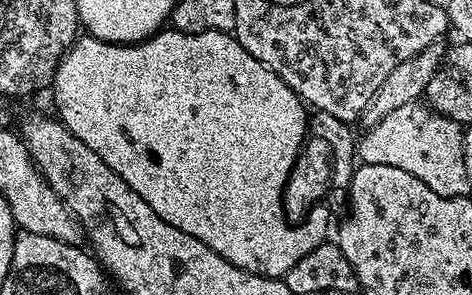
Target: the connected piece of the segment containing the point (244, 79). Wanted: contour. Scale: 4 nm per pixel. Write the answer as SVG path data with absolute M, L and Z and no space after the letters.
M159 30L155 32L153 36L149 36L146 40L141 40L138 44L109 44L89 34L79 35L74 45L71 46L65 56L63 56L54 75L52 93L54 92L54 104L58 107L58 112L56 111L57 119L61 120L65 128L72 134L76 134L76 138L80 138L80 142L84 142L84 146L96 150L96 154L100 154L100 158L104 158L104 162L108 162L108 166L112 166L112 170L116 170L116 174L120 174L120 178L124 178L124 182L128 182L128 186L132 186L132 190L136 190L136 194L140 194L140 198L144 198L144 202L148 202L148 206L152 206L152 210L156 210L156 214L160 214L160 218L164 218L164 222L168 222L168 226L176 226L180 230L184 230L184 234L192 234L192 238L200 238L200 242L204 242L204 246L216 250L216 254L220 254L220 258L232 262L232 266L236 266L240 270L250 272L254 276L285 277L286 272L292 270L292 266L296 266L296 262L300 262L300 258L304 258L304 254L312 254L312 250L316 250L316 246L327 243L329 236L326 235L330 232L330 212L324 208L325 206L317 206L311 209L306 220L300 225L290 225L289 222L285 220L285 214L282 212L282 191L285 188L285 180L293 168L294 159L298 156L298 152L303 146L303 141L306 140L308 136L307 105L267 66L267 64L262 64L256 58L252 58L252 54L248 54L248 50L244 50L244 46L240 46L240 42L235 40L231 33L217 32L216 30L208 30L207 32L166 31L167 30Z

